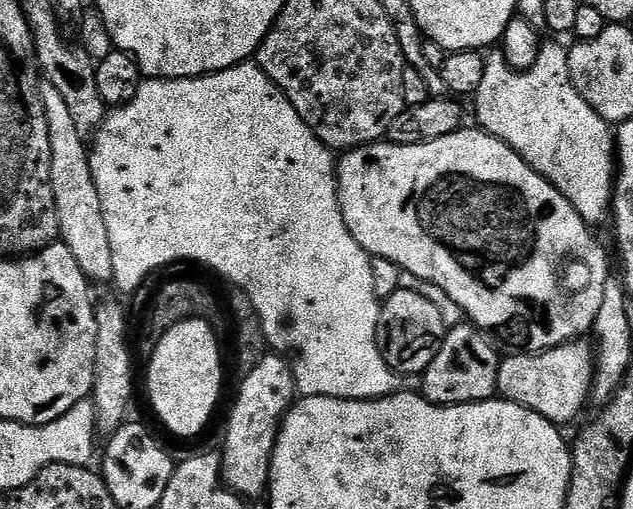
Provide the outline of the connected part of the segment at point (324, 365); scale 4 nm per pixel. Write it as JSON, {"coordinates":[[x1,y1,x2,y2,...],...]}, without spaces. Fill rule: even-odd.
{"coordinates":[[248,60,239,66,234,66,228,70,218,70,215,74,204,74,202,78,147,78,141,84,141,88,137,88,137,96,133,96,133,100,124,106,114,107,108,113,105,121,101,124,101,128,89,146,91,155,91,167,93,168,93,184,97,184,97,193,101,196,101,212,105,212,105,224,109,228,109,244,113,247,113,286,116,286,123,294,131,294,154,270,159,270,162,266,167,266,170,262,183,262,188,258,191,262,204,262,211,270,216,270,223,278,228,278,242,293,249,296,249,300,253,304,253,308,257,308,257,316,263,325,263,331,267,337,267,345,272,351,278,352,280,355,286,356,291,364,291,370,295,374,295,388,302,397,312,398,313,396,329,396,330,398,348,398,349,400,365,400,366,398,384,398,390,394,397,394,404,390,407,392,415,392,420,389,421,382,418,377,407,376,400,377,395,371,389,368,389,364,383,358,383,351,379,344,379,312,381,309,381,300,374,292,373,268,371,267,371,255,366,254,361,248,361,244,357,244,357,240,353,240,353,232,349,232,349,228,345,224,345,216,341,212,341,204,339,203,339,184,337,181,337,158,330,146,325,145,314,132,309,128,309,124,305,124,305,120,301,120,301,116,297,116,297,108,293,108,293,104,284,96,283,90,277,88,277,84,273,84,273,80,269,80,269,76,254,61]]}

